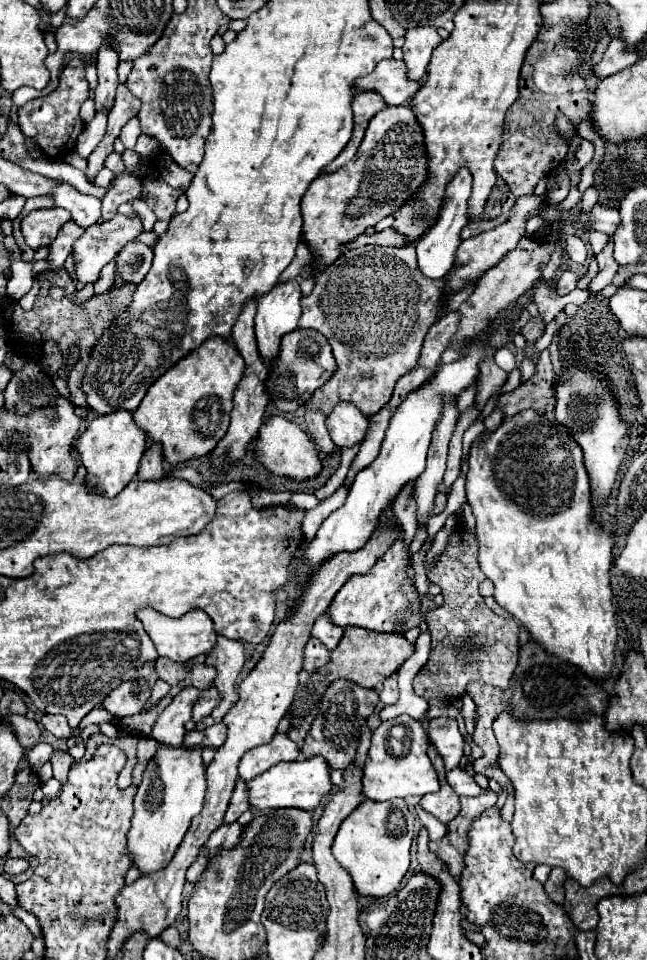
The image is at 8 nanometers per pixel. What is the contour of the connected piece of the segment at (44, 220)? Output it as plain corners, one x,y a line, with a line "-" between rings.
63,208
35,210
35,212
31,212
31,214
27,214
27,216
23,218
23,222
21,222
21,232
23,232
23,236
25,236
25,242
27,242
33,250
37,250
37,248
41,248
41,246
49,246
49,244
57,238
61,226
63,226
65,222
69,222
69,220
71,220
71,216
69,216
69,212
63,210

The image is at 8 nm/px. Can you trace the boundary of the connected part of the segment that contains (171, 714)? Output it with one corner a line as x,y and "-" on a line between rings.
193,686
183,688
183,692
175,696
173,702
159,714
149,736
165,746
181,746
185,736
185,722
191,720
191,708
197,696
199,696
197,688

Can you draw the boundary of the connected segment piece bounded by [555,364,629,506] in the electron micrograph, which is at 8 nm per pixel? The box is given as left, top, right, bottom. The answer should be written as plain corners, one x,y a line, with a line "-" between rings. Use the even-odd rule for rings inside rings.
571,364
563,370
563,380
557,386
557,406
555,406
555,418
557,422
565,424
571,432
571,436
579,442
585,454
585,466
591,478
593,486
593,502
595,506
605,500
615,484
619,464
625,458
627,452
627,424
621,422
617,414
617,404
613,400
613,394
609,390
609,384
601,380
595,372
585,370
583,366
-
599,380
599,382
597,382

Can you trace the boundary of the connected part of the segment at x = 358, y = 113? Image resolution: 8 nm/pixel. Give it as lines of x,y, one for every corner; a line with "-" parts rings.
361,92
361,94
357,94
357,96
353,98
353,116
355,116
353,136
351,136
349,144
345,146
345,150
341,152
341,156
337,156
337,158
333,160
333,164
327,164
327,166
323,168
325,172
335,172
337,168
341,168
345,162
349,162
349,160
355,156
355,152
357,152
357,148
359,148
359,144
361,144
361,140
363,140
363,134
365,134
365,130
367,130
369,120
371,120
379,110
383,110
385,106
387,106
385,100
383,100
377,92

